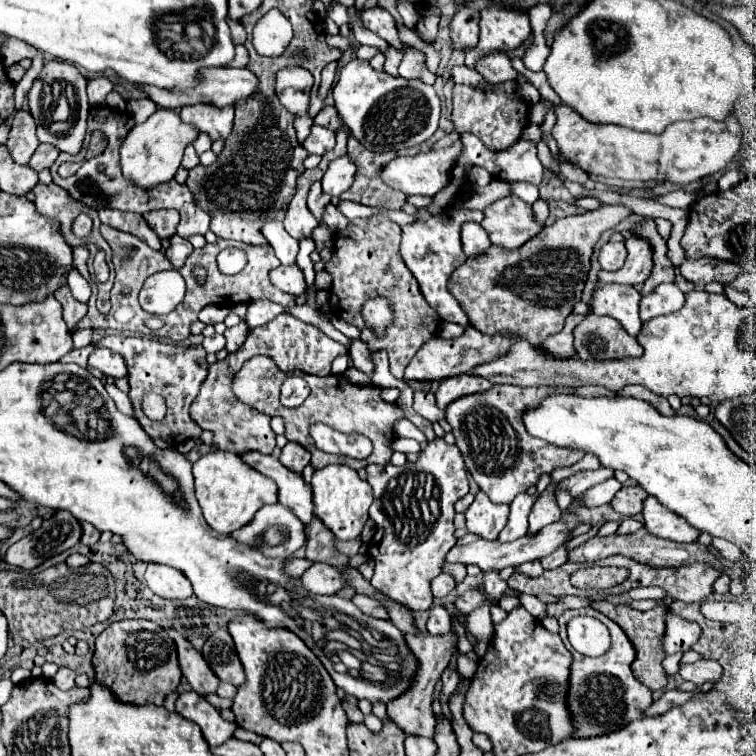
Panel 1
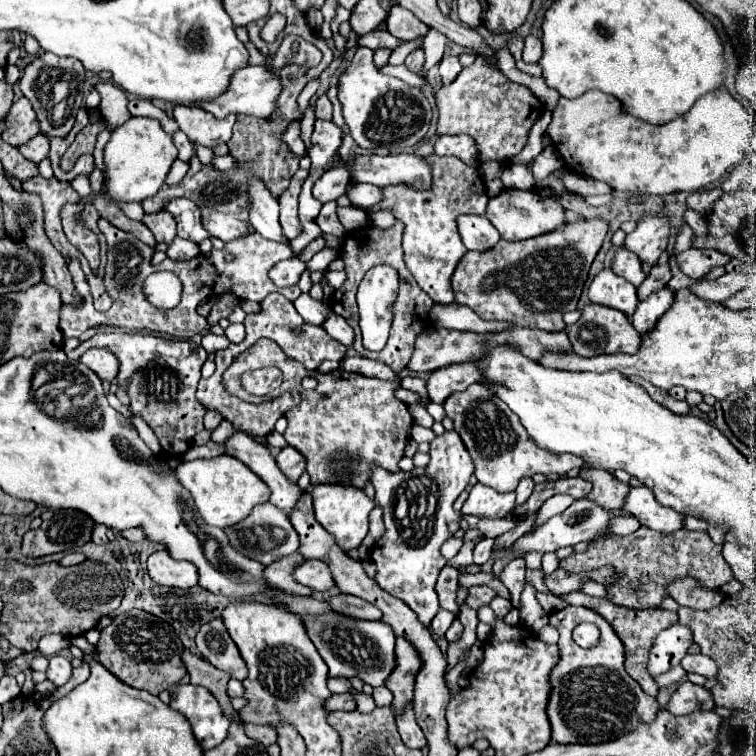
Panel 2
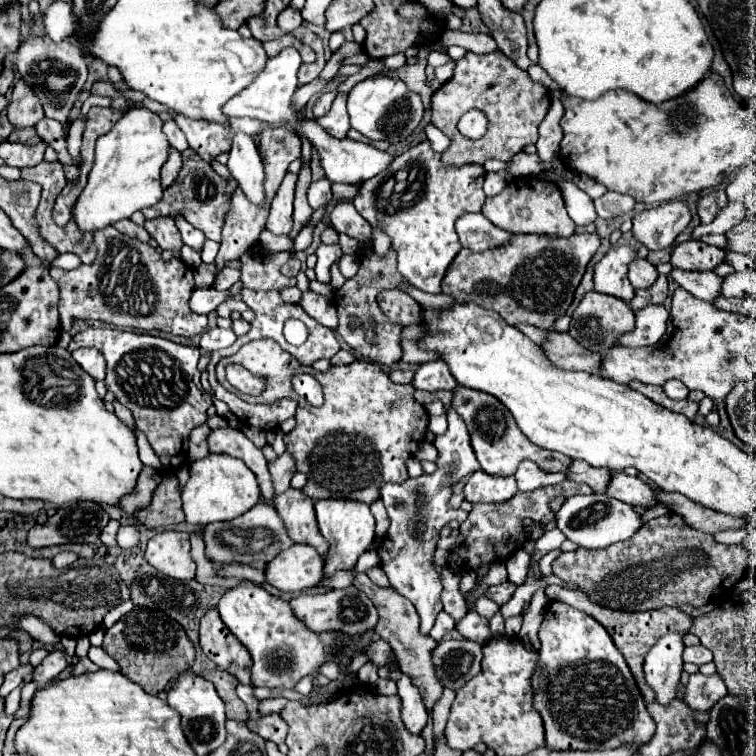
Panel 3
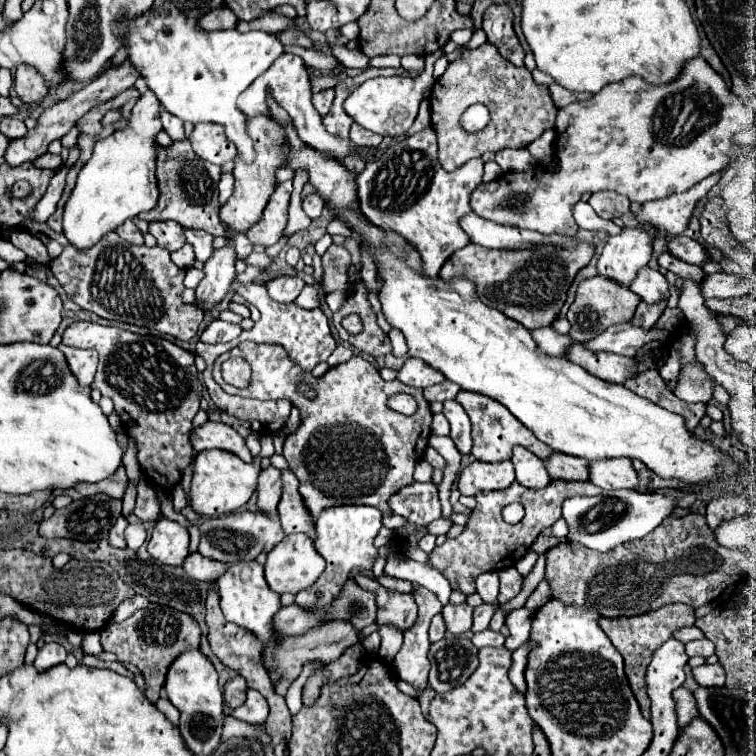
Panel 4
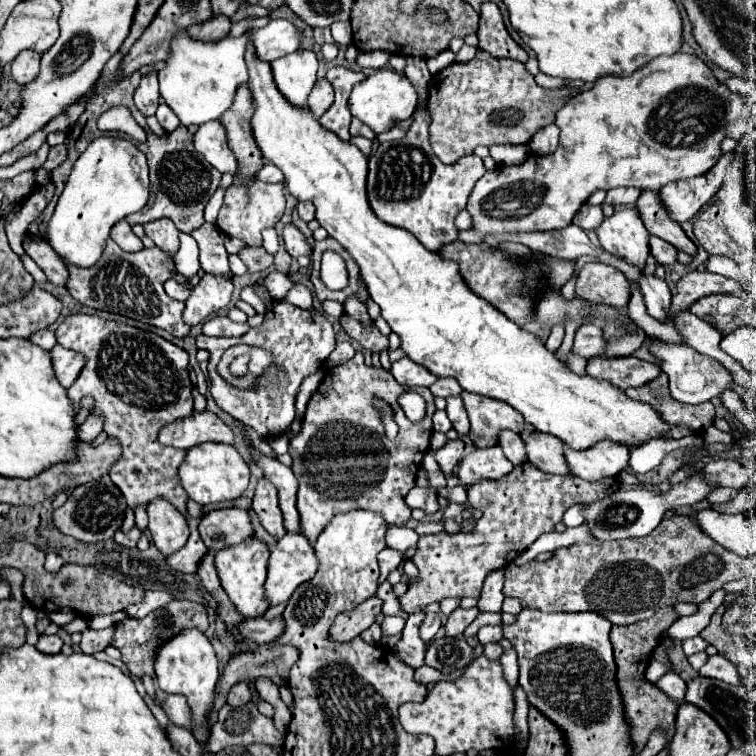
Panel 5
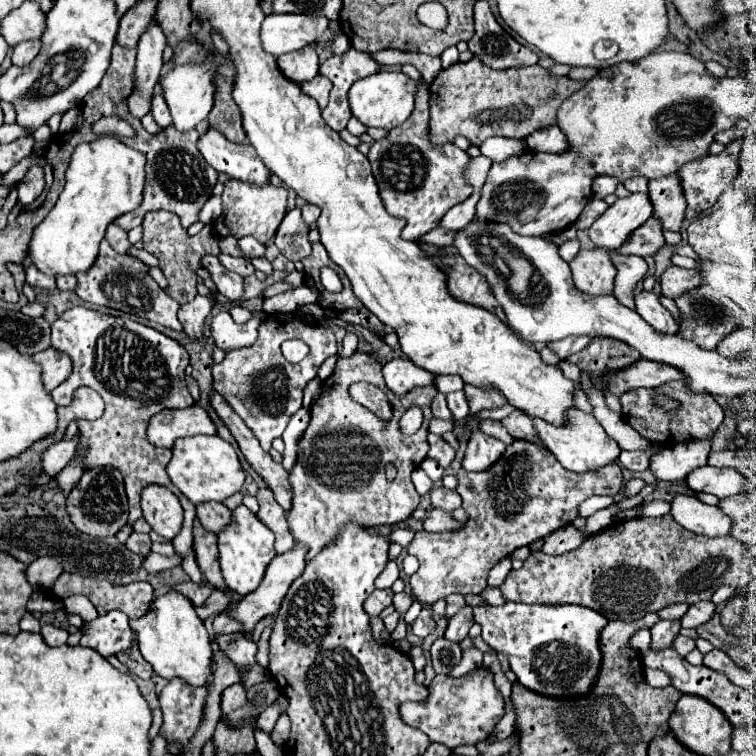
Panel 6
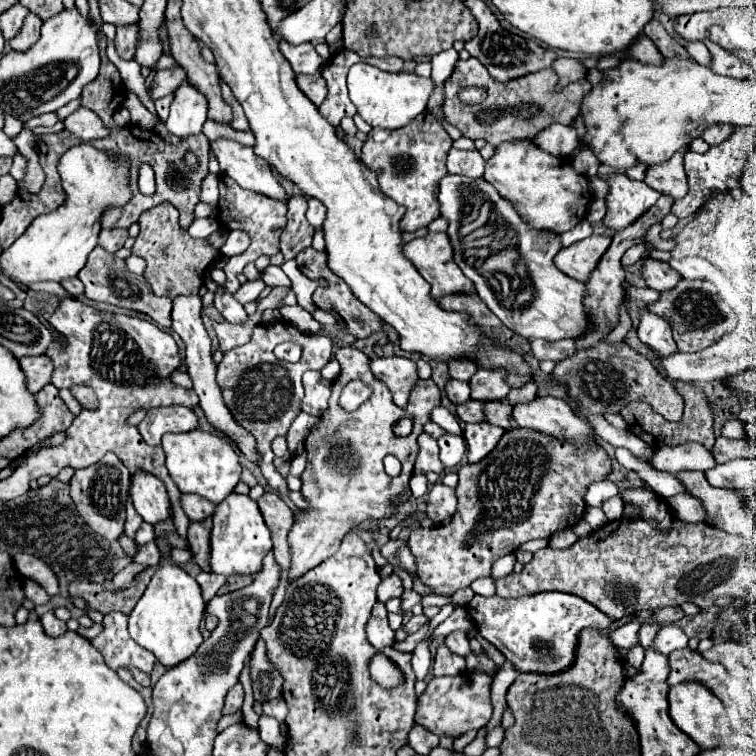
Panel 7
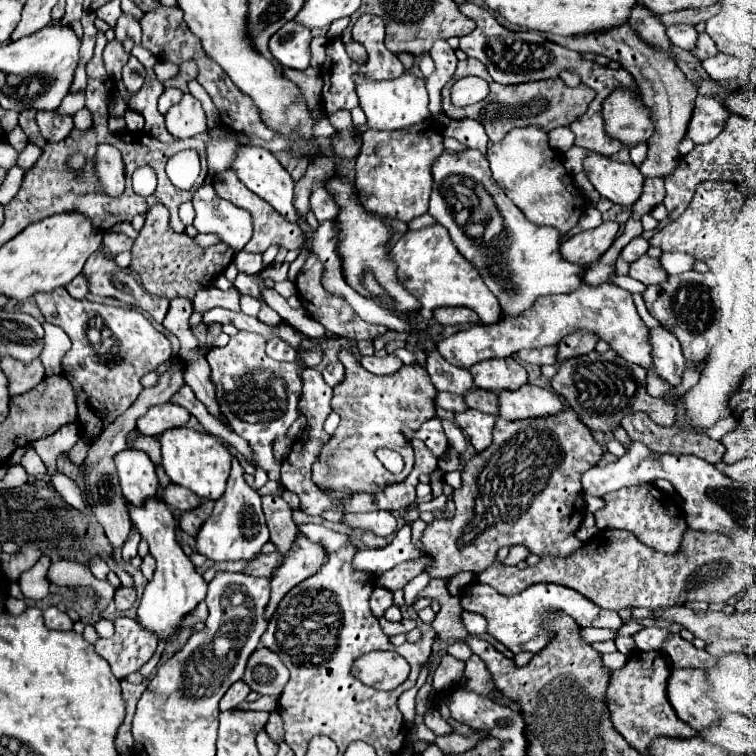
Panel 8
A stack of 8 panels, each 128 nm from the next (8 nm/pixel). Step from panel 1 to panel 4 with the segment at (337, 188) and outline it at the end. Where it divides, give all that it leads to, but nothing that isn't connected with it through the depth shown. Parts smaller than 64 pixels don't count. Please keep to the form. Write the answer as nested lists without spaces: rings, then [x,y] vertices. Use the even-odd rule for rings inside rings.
[[[308,194],[308,196],[304,198],[304,212],[306,212],[312,220],[316,220],[316,218],[322,214],[322,210],[324,210],[322,196],[318,196],[318,194]]]

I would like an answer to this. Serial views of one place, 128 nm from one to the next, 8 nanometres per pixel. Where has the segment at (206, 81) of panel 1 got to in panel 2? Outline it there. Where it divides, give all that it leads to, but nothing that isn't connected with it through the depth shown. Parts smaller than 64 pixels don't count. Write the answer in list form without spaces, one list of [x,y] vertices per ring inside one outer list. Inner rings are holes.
[[[248,66],[248,68],[240,68],[230,78],[230,88],[226,88],[226,92],[222,92],[222,96],[218,96],[214,100],[208,100],[206,104],[194,104],[194,106],[200,106],[200,108],[208,110],[216,118],[224,118],[228,114],[252,114],[252,116],[258,116],[258,118],[266,118],[274,112],[276,98],[280,94],[280,90],[282,90],[280,80],[268,68]]]

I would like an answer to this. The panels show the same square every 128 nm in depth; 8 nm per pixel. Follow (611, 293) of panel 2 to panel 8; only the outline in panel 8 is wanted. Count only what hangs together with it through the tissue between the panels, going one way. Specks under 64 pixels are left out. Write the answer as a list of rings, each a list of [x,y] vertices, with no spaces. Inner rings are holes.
[[[590,152],[584,158],[584,172],[602,198],[620,206],[632,206],[642,196],[644,178],[634,164],[620,164]]]

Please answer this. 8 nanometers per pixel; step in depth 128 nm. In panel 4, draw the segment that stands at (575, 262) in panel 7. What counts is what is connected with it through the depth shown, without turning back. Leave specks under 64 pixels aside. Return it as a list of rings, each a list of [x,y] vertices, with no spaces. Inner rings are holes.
[[[594,276],[594,278],[584,280],[578,286],[576,300],[566,314],[570,324],[572,324],[570,338],[584,344],[586,340],[592,340],[594,336],[598,336],[598,332],[604,332],[608,326],[614,326],[614,324],[620,324],[620,322],[630,322],[638,302],[640,300],[634,292],[630,292],[628,288],[622,288],[620,284],[616,284],[612,280],[606,280],[602,276]]]

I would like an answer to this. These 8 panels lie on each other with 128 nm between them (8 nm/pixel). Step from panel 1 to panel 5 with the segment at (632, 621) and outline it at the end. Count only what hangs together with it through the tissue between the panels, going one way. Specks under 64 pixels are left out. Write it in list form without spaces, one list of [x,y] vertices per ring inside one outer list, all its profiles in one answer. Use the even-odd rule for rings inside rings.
[[[670,606],[670,608],[660,608],[650,620],[640,620],[638,624],[630,624],[630,626],[612,626],[612,630],[610,630],[610,640],[614,646],[614,658],[618,664],[616,678],[618,678],[622,698],[624,698],[626,716],[628,716],[628,722],[632,726],[632,740],[634,740],[636,752],[640,752],[646,746],[646,740],[650,738],[650,734],[656,728],[664,728],[668,734],[668,740],[672,740],[678,706],[672,700],[668,700],[654,684],[650,684],[644,678],[644,670],[648,666],[648,660],[650,660],[654,648],[660,644],[662,634],[676,620],[678,620],[678,614],[676,614],[674,606]]]

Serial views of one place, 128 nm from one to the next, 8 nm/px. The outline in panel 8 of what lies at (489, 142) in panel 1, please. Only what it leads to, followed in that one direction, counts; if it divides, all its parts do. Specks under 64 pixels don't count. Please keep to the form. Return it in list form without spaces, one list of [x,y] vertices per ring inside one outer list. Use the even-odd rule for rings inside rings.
[[[468,58],[464,62],[458,62],[456,74],[452,76],[452,80],[444,86],[442,90],[442,106],[446,116],[450,116],[452,120],[464,120],[464,118],[472,118],[476,122],[480,122],[488,134],[488,138],[492,142],[500,142],[512,128],[518,126],[538,126],[544,132],[550,132],[556,126],[570,126],[578,116],[582,116],[588,110],[588,104],[594,100],[596,92],[584,84],[576,86],[576,88],[568,88],[560,78],[548,78],[548,80],[536,80],[536,82],[524,82],[524,84],[514,84],[514,86],[502,86],[496,84],[486,66],[476,60],[476,58]],[[464,76],[480,76],[486,78],[486,82],[490,84],[490,96],[474,106],[466,106],[466,108],[456,108],[450,102],[450,88],[454,86],[454,82],[458,82],[458,78]]]

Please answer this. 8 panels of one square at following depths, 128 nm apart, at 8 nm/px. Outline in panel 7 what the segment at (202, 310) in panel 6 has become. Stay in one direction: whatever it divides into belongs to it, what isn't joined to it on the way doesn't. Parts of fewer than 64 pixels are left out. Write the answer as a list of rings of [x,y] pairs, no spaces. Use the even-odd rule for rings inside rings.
[[[178,296],[174,300],[174,308],[172,308],[172,330],[184,340],[186,344],[186,366],[188,366],[188,374],[194,382],[194,392],[200,398],[200,406],[208,418],[208,422],[222,430],[228,438],[232,438],[236,442],[236,446],[240,448],[240,452],[246,456],[246,460],[258,464],[258,450],[254,448],[254,436],[250,436],[250,432],[246,432],[246,428],[242,428],[232,416],[230,410],[226,408],[226,404],[222,404],[222,394],[220,388],[216,384],[216,362],[212,360],[212,350],[210,350],[210,336],[202,324],[202,298],[200,296]]]

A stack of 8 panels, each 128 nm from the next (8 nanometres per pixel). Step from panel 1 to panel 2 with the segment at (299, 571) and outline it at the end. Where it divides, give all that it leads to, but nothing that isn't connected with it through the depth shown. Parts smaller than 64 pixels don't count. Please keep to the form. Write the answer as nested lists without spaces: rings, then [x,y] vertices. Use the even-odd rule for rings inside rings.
[[[294,552],[278,562],[272,562],[270,566],[266,566],[264,570],[264,576],[266,580],[274,586],[274,588],[280,588],[280,590],[288,590],[288,592],[302,592],[302,594],[312,594],[310,588],[298,584],[292,576],[294,568],[300,566],[304,562],[304,556],[300,552]]]

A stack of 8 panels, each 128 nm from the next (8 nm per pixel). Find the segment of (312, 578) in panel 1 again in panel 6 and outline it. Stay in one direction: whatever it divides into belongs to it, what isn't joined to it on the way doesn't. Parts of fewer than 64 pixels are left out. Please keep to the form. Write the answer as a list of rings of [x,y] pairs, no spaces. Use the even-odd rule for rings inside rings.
[[[294,544],[294,548],[290,548],[290,552],[284,552],[284,554],[274,556],[272,562],[270,562],[268,568],[266,568],[266,574],[264,574],[262,584],[260,584],[254,592],[250,592],[248,596],[244,596],[244,598],[236,604],[234,610],[228,608],[230,616],[234,616],[234,618],[246,628],[246,632],[252,632],[254,626],[256,626],[264,616],[268,616],[268,614],[276,614],[276,612],[278,612],[280,602],[282,602],[282,598],[286,596],[290,584],[292,584],[292,582],[304,572],[304,568],[306,568],[306,552],[308,552],[306,546],[302,546],[302,544]]]

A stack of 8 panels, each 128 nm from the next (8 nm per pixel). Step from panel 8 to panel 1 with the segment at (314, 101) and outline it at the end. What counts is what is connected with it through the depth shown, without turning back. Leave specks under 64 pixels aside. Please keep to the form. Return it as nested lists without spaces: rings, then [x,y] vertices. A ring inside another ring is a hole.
[[[324,106],[318,112],[318,116],[314,118],[314,124],[320,124],[324,128],[330,128],[332,132],[338,132],[344,126],[344,122],[340,120],[340,116],[338,116],[338,112],[336,112],[334,106]]]

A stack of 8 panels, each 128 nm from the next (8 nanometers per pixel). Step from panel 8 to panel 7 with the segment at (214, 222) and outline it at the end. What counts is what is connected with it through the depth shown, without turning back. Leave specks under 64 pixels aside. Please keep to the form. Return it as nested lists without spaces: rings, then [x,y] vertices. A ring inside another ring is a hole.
[[[208,174],[202,182],[202,194],[200,194],[202,202],[208,202],[212,206],[218,206],[218,176]],[[236,230],[236,232],[230,232],[230,234],[228,234],[228,240],[226,240],[226,244],[220,248],[220,252],[222,252],[224,256],[236,256],[236,254],[246,252],[248,246],[250,246],[248,234]]]

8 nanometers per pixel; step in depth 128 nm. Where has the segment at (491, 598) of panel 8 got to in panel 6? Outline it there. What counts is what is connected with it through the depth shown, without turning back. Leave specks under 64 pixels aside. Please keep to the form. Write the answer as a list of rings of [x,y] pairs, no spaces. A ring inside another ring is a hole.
[[[506,602],[504,606],[474,608],[474,620],[482,626],[484,642],[508,656],[510,668],[524,688],[542,696],[568,700],[590,694],[602,666],[598,634],[608,624],[598,612],[574,604],[542,606]]]

